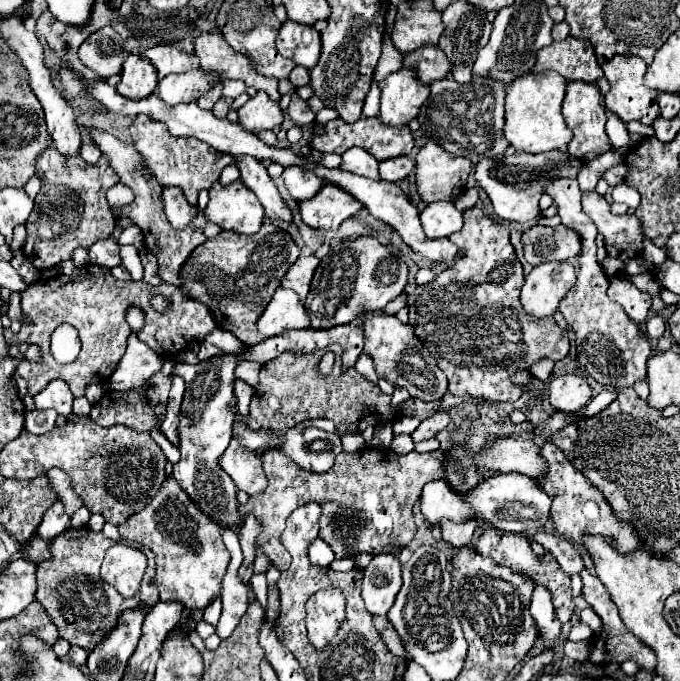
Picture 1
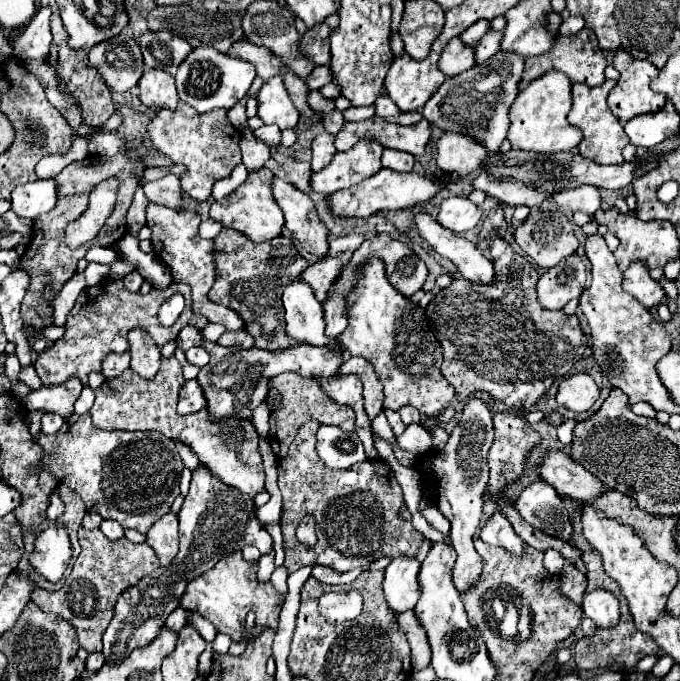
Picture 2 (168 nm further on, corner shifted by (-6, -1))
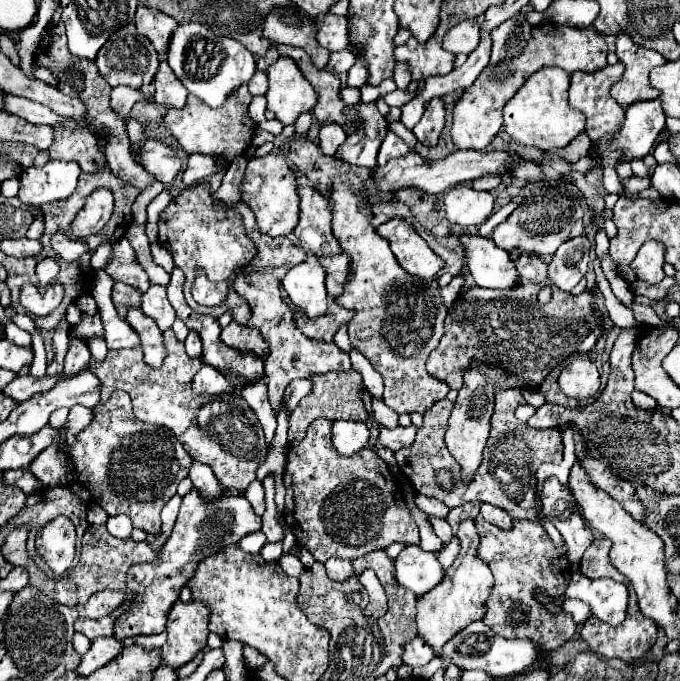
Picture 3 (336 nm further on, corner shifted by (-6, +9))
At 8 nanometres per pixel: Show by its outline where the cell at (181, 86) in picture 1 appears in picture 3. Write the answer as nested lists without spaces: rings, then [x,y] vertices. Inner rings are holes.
[[[185,23],[173,31],[167,63],[175,71],[177,79],[185,85],[185,89],[209,107],[219,107],[255,73],[255,57],[251,51],[243,49],[241,43],[229,37],[213,35],[201,23]]]

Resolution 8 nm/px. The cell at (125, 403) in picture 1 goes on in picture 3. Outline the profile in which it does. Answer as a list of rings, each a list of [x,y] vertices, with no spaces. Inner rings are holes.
[[[173,331],[165,333],[167,357],[159,369],[143,365],[141,347],[109,351],[103,361],[91,359],[89,371],[101,381],[101,403],[117,389],[129,393],[135,409],[135,417],[143,423],[167,427],[187,449],[187,453],[205,465],[209,465],[223,485],[223,489],[245,491],[251,481],[255,481],[257,469],[265,463],[267,445],[263,439],[263,429],[253,409],[241,395],[193,395],[191,381],[201,367],[201,359],[191,359],[185,353],[181,341],[175,339]]]

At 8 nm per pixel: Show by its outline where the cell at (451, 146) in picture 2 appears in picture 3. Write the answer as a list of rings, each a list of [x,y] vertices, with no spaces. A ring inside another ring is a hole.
[[[545,23],[533,27],[533,37],[529,39],[525,51],[509,61],[503,61],[499,67],[487,65],[477,81],[465,91],[465,95],[457,101],[453,109],[453,125],[451,125],[451,139],[457,149],[485,149],[497,131],[503,125],[503,105],[517,93],[517,89],[527,81],[529,75],[539,71],[541,67],[555,65],[565,69],[567,73],[573,71],[599,71],[607,65],[607,43],[601,33],[577,27],[565,27],[555,23]]]

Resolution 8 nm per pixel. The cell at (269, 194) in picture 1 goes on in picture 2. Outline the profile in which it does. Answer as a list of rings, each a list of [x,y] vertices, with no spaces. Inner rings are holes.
[[[275,177],[273,195],[283,209],[285,227],[293,233],[293,237],[303,245],[303,249],[311,255],[327,257],[329,243],[327,243],[327,227],[319,219],[315,205],[309,195],[301,193],[291,183]]]

